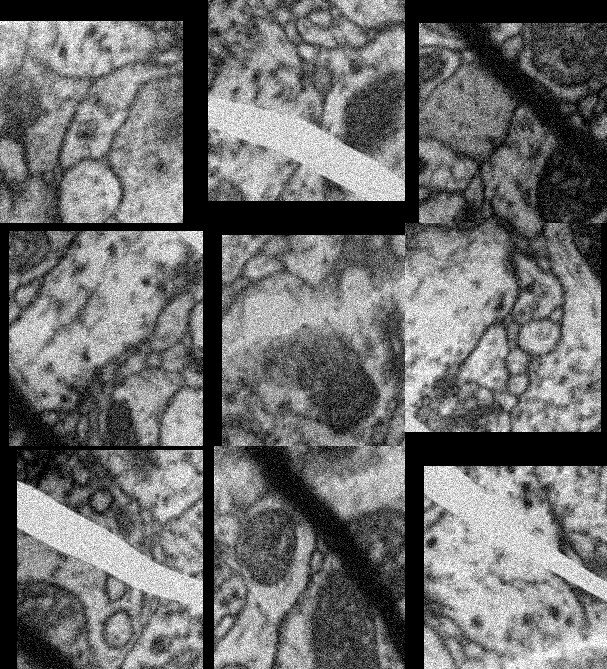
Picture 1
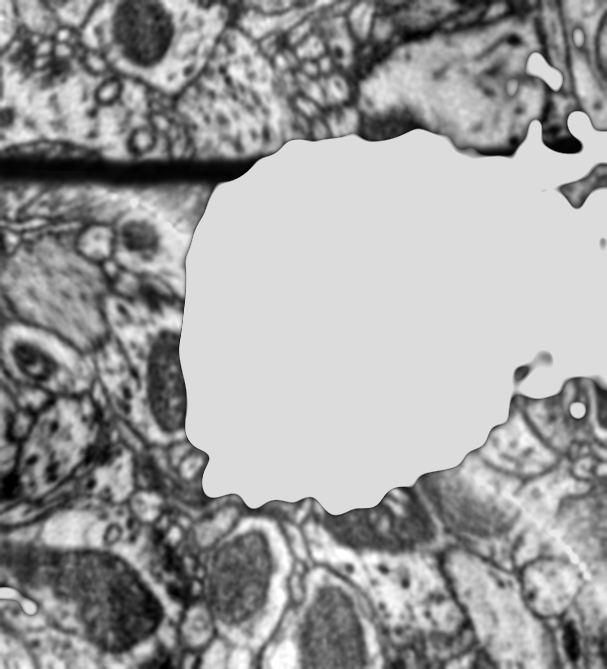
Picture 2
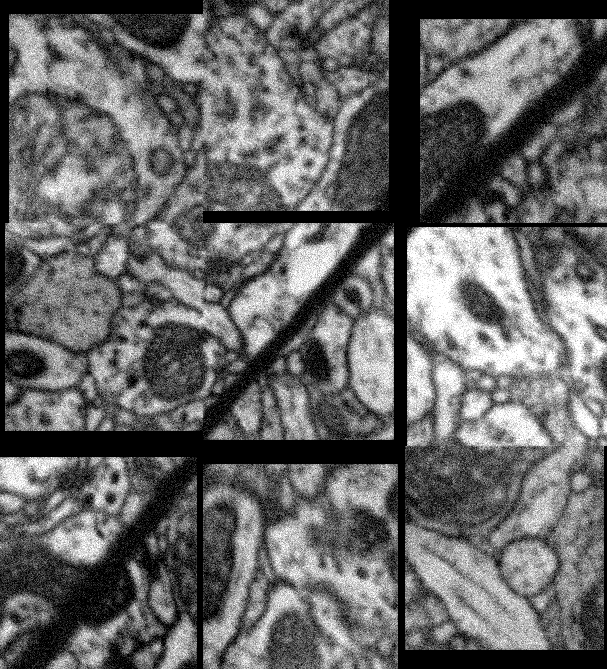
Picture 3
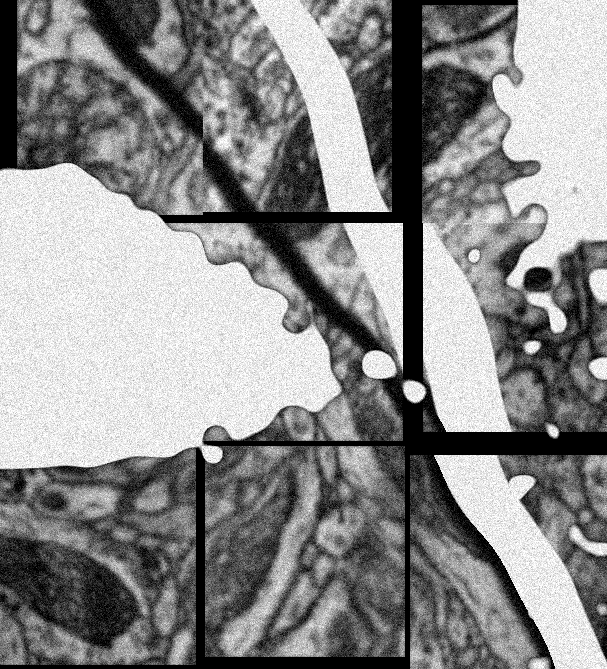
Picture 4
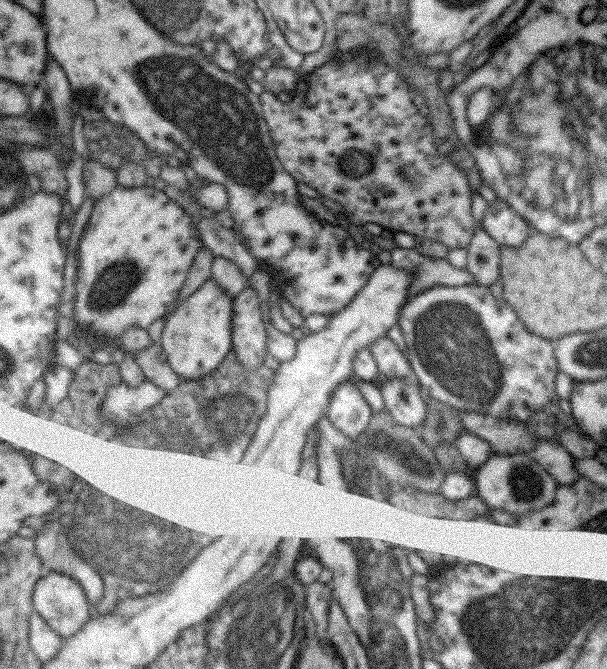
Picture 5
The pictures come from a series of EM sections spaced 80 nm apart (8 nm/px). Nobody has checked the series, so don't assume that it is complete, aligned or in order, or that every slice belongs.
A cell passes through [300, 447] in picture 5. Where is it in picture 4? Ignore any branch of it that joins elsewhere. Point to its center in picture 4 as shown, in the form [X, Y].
[500, 612]

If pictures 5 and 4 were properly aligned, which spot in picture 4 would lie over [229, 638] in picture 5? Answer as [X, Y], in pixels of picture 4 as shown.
[423, 595]

